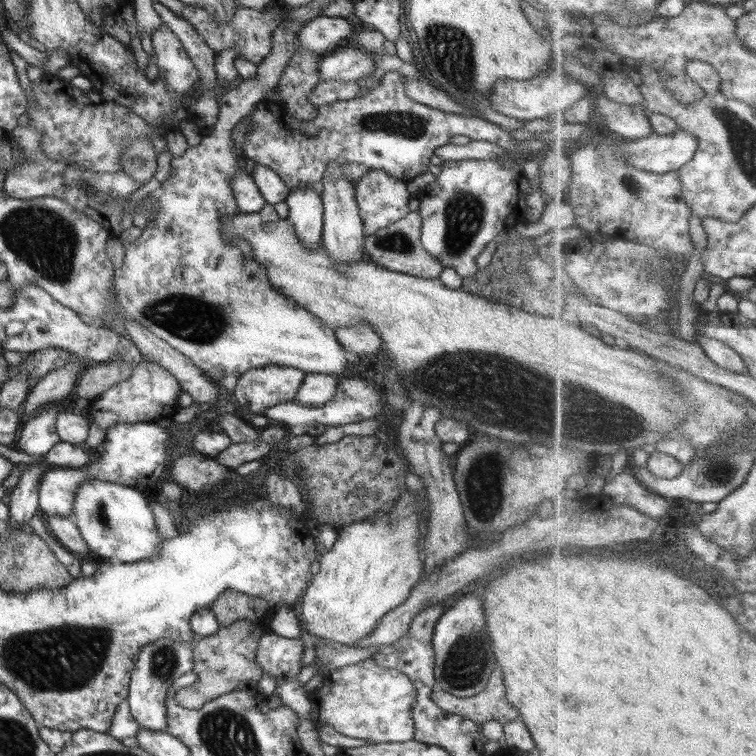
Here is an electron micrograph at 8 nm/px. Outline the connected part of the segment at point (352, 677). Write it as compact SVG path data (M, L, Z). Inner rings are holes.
M368 658L344 666L325 677L319 690L309 694L310 715L317 724L328 723L344 736L370 740L370 743L408 742L414 738L414 719L410 715L416 703L413 682L400 671L379 667Z

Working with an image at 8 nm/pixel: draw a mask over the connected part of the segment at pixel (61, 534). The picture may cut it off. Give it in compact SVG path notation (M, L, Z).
M44 515L44 517L48 523L49 531L62 546L79 556L88 556L88 545L82 538L79 528L71 521L71 517L49 515Z

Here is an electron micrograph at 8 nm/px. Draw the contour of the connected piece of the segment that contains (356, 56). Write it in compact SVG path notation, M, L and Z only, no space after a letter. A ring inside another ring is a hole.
M339 46L318 62L320 81L356 81L374 72L374 68L376 61L368 53L348 46Z

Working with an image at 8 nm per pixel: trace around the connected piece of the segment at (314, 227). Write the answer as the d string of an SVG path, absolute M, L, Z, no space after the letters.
M307 187L290 191L285 198L290 209L287 217L304 248L322 246L323 202L321 196Z

